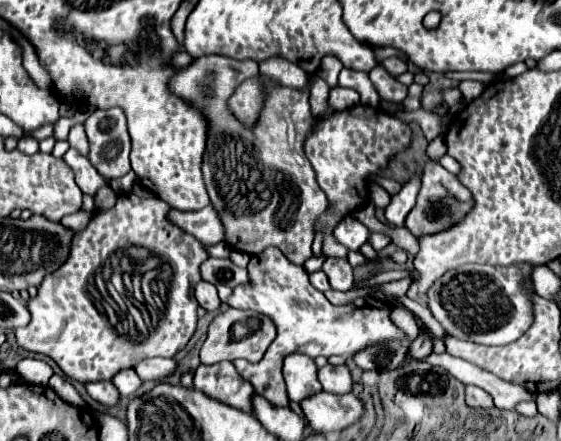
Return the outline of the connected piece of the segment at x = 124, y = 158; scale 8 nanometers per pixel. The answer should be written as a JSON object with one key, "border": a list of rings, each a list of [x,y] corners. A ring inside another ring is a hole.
{"border":[[[121,108],[89,114],[85,132],[89,138],[89,162],[105,178],[121,178],[129,172],[129,132]]]}

